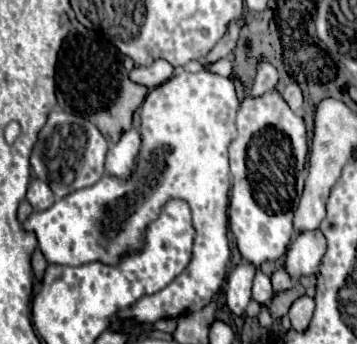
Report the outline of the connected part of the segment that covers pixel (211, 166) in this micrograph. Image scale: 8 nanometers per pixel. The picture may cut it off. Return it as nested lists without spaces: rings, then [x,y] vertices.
[[[196,71],[196,73],[178,73],[168,79],[164,85],[156,87],[148,93],[142,103],[140,117],[140,133],[142,133],[142,149],[138,155],[138,169],[128,181],[118,181],[114,177],[102,177],[96,185],[88,189],[80,189],[70,193],[68,197],[58,199],[50,209],[32,213],[22,227],[26,231],[34,231],[38,237],[38,247],[44,253],[48,263],[58,265],[84,265],[92,261],[102,263],[118,263],[118,257],[130,249],[140,249],[144,245],[144,229],[150,221],[154,221],[160,213],[160,207],[168,199],[184,199],[190,203],[192,209],[192,223],[196,229],[194,237],[194,251],[188,267],[160,293],[142,297],[130,309],[120,311],[120,317],[138,321],[138,323],[154,323],[162,317],[178,317],[184,313],[200,311],[206,307],[220,285],[226,279],[226,265],[230,261],[228,249],[228,191],[230,191],[230,169],[228,169],[228,145],[236,137],[236,109],[238,109],[238,95],[234,83],[226,77],[220,77],[212,71]]]

